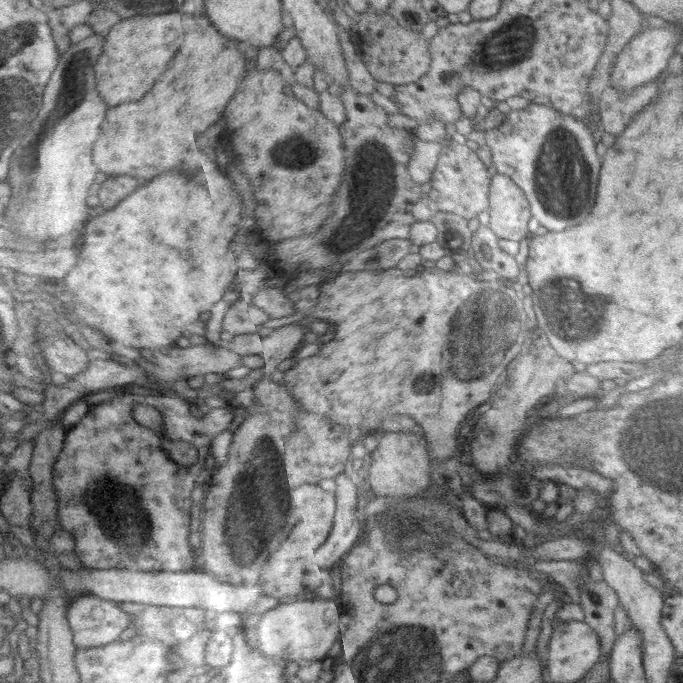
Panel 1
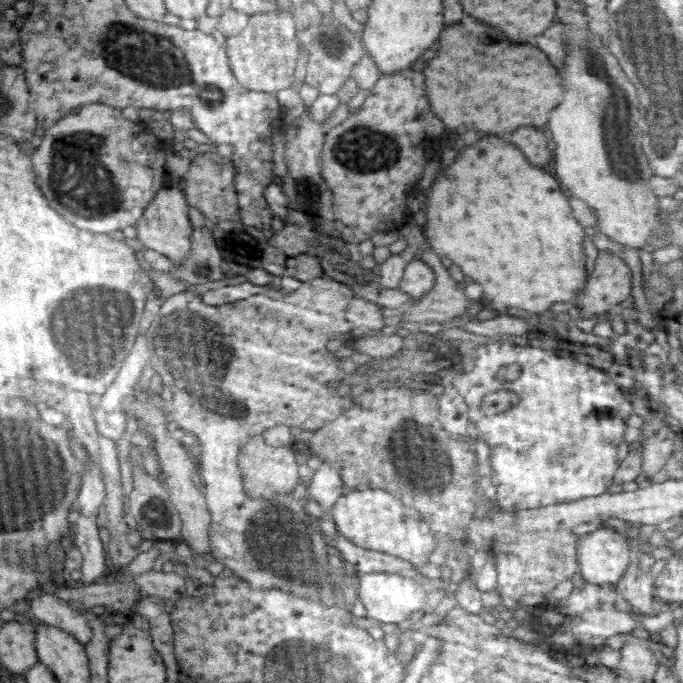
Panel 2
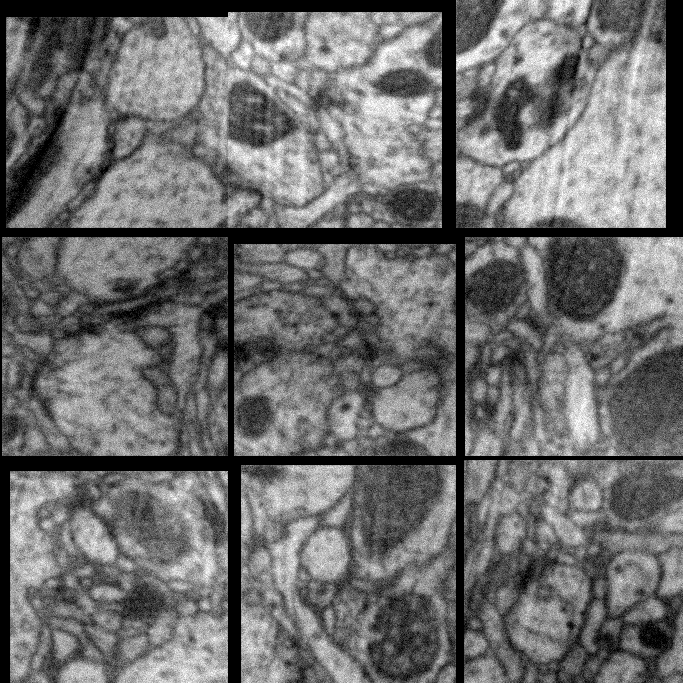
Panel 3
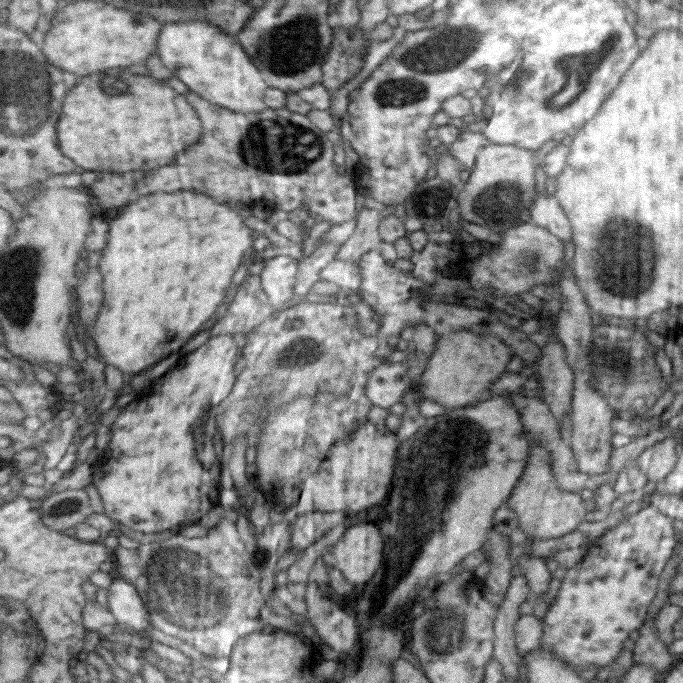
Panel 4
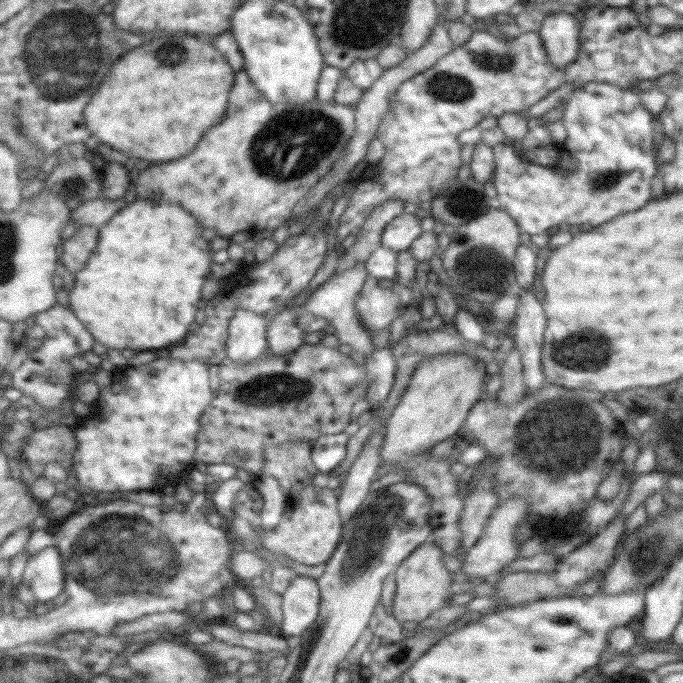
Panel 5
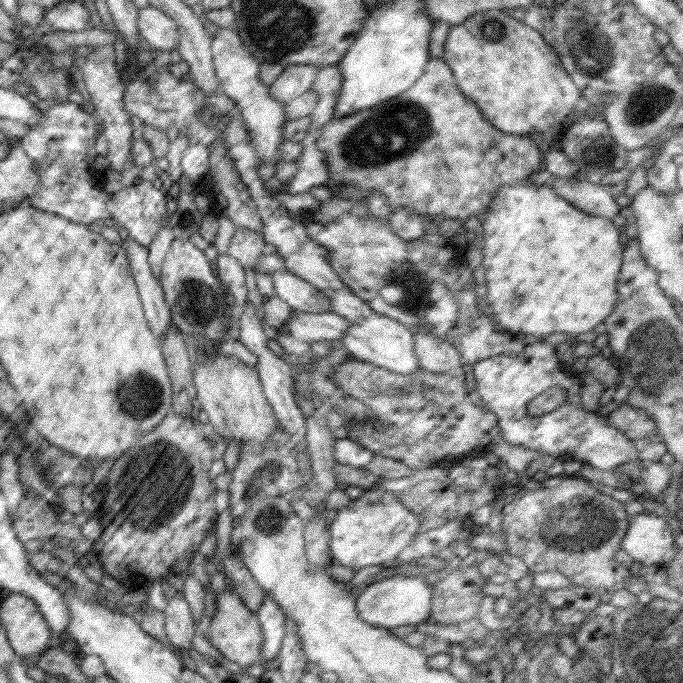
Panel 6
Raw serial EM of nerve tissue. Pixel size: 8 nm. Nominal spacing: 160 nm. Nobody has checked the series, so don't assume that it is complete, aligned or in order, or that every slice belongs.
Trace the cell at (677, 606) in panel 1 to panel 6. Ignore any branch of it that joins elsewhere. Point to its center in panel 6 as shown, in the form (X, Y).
(27, 632)

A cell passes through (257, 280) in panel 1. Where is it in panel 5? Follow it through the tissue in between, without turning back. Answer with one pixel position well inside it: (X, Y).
(248, 339)

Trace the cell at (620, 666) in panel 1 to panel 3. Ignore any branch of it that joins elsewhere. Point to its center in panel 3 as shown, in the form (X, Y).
(632, 577)

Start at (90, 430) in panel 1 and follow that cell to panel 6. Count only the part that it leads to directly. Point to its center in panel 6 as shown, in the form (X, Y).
(508, 385)

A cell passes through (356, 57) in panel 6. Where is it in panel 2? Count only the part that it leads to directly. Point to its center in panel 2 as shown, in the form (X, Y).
(403, 20)

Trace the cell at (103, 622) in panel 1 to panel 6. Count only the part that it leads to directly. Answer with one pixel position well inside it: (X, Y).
(649, 543)

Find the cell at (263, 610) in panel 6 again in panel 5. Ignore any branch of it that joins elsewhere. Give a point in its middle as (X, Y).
(380, 625)

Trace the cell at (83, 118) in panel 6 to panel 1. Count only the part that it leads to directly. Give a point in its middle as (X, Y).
(556, 167)

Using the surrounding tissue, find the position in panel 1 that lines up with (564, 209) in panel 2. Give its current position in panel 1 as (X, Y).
(77, 254)

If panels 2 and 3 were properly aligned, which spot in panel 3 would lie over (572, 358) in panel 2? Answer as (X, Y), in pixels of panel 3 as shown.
(87, 331)

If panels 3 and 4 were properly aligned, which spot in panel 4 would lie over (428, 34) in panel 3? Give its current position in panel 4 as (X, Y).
(420, 41)

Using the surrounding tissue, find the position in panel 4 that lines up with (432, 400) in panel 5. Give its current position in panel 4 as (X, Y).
(472, 332)

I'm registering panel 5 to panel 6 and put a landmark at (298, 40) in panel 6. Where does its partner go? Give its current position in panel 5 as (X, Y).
(358, 29)

